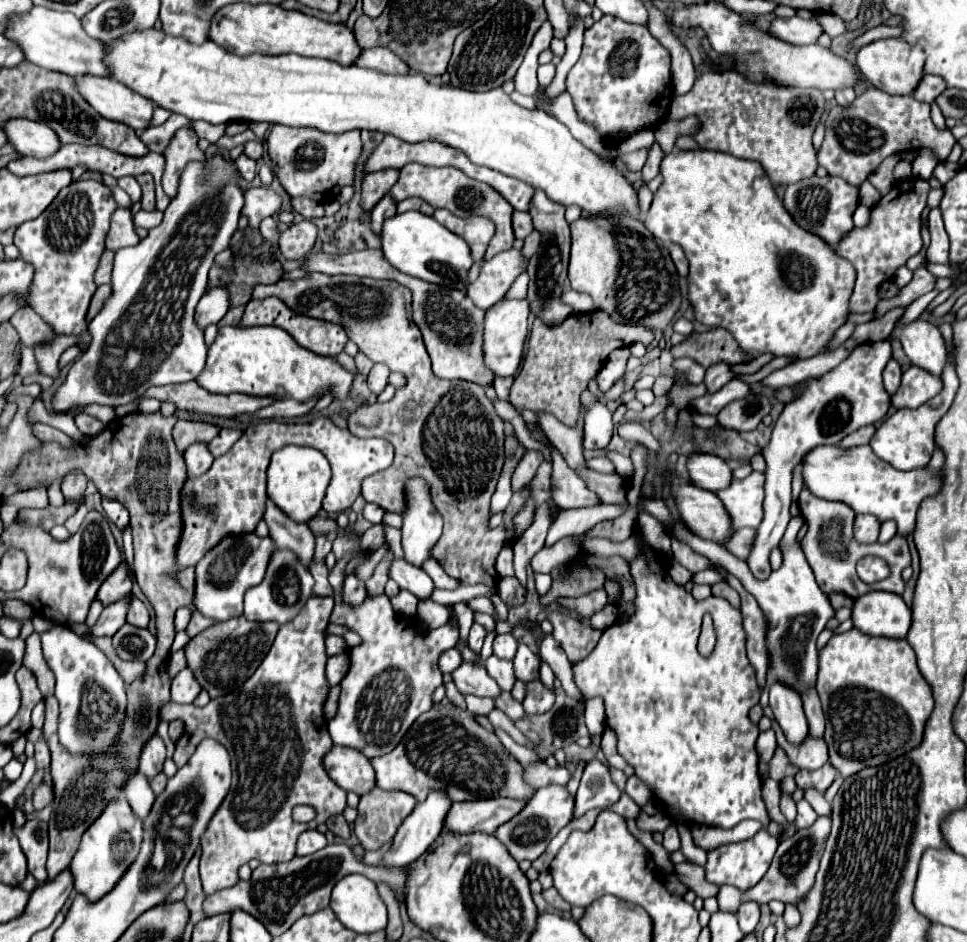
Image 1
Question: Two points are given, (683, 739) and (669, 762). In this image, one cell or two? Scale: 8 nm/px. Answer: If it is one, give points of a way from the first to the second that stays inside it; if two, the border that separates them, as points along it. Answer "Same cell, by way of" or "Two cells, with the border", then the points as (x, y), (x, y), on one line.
Same cell, by way of (678, 750)

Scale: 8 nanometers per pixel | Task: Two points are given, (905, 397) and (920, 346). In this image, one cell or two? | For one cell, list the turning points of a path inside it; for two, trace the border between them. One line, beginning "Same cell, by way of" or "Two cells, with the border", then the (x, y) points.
Two cells, with the border (911, 365), (921, 368), (922, 370), (926, 370), (926, 372), (930, 372), (930, 374), (933, 374), (934, 376), (941, 377)

